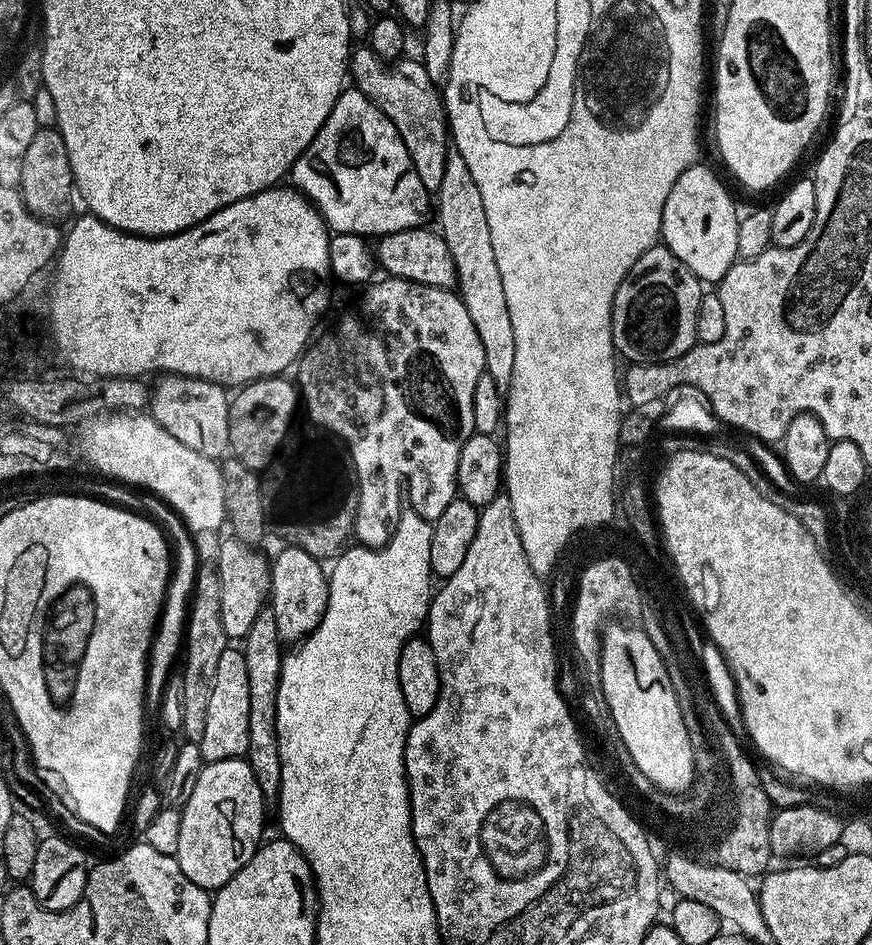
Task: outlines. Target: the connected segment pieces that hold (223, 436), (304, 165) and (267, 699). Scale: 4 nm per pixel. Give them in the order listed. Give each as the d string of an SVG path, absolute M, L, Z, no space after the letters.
M164 374L159 377L160 380L150 392L150 414L158 422L158 426L162 426L162 430L166 430L170 434L174 434L174 438L178 438L178 442L190 446L190 450L198 450L198 454L220 458L229 451L230 445L230 392L225 385L215 384L213 380L199 380L193 376L173 376Z
M355 90L340 93L338 102L334 102L334 110L330 110L330 118L322 122L322 130L318 130L314 142L310 142L307 150L294 162L290 184L307 196L333 233L379 238L398 230L419 228L430 216L430 194L422 186L414 162L410 162L410 150L406 150L402 134L394 130L394 122L390 122L390 118L386 118L386 114L382 114L366 94Z
M271 607L261 608L258 618L250 622L242 641L242 651L246 658L246 675L250 681L250 746L246 757L249 766L258 778L265 801L272 802L280 795L282 782L282 754L278 752L276 733L276 711L278 710L278 682L282 674L282 662L286 652L278 634L278 622L274 622Z

